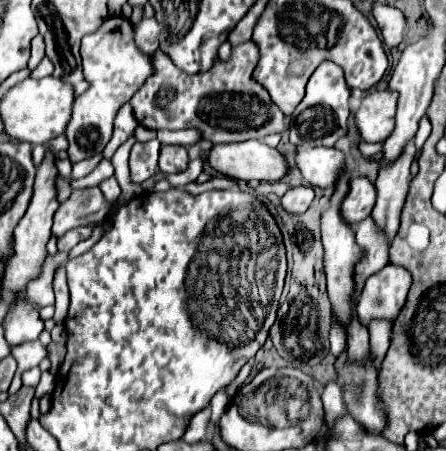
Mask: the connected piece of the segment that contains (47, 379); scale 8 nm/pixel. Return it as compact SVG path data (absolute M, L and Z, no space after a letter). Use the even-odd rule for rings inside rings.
M43 372L43 374L41 374L41 382L39 382L39 386L35 388L35 396L41 398L43 394L53 392L53 388L55 388L55 378L53 378L53 374L51 374L51 372Z

